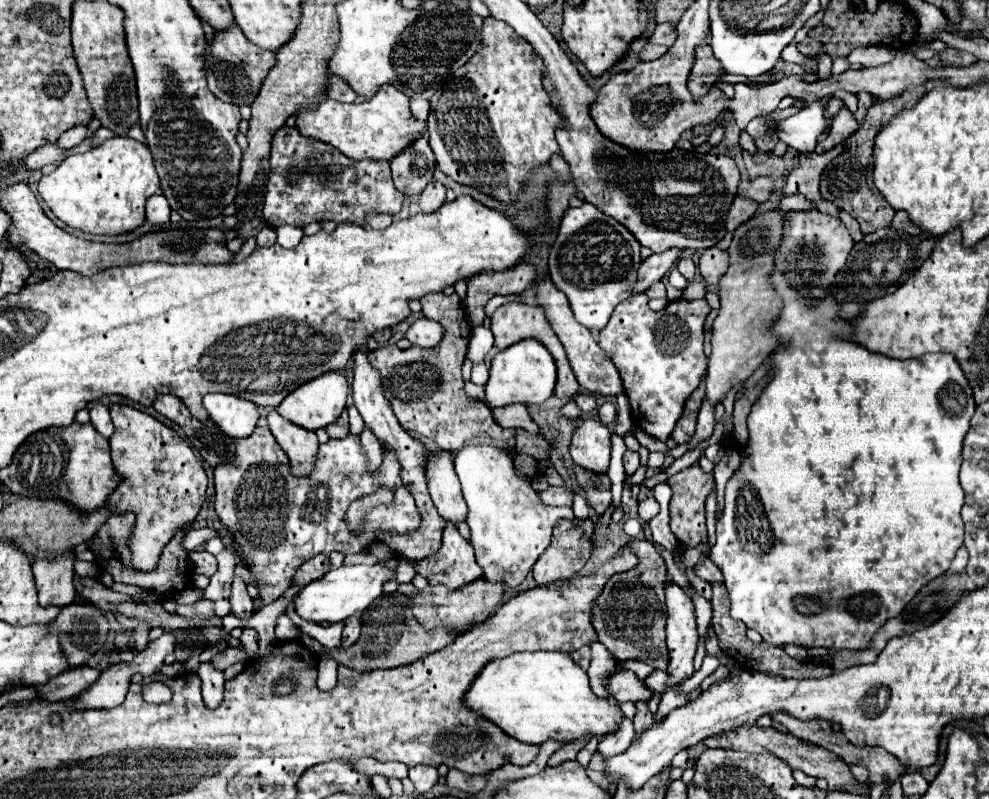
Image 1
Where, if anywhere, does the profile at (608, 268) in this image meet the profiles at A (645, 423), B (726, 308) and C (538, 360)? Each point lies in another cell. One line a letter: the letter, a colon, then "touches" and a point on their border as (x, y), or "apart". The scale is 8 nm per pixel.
A: touches (613, 311)
B: apart
C: apart

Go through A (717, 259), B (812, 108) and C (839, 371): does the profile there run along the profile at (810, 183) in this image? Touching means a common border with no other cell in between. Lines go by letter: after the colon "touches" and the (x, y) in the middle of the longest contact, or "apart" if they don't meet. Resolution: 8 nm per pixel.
A: apart
B: touches (806, 152)
C: touches (825, 212)

